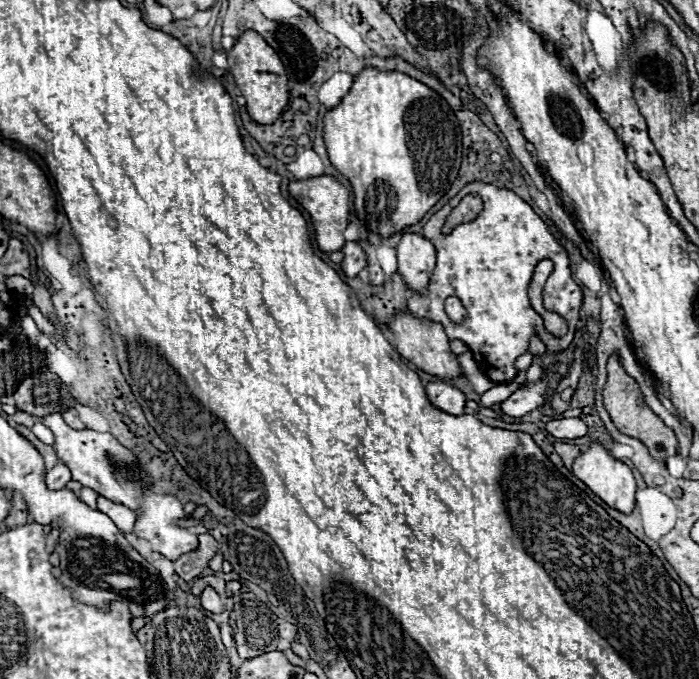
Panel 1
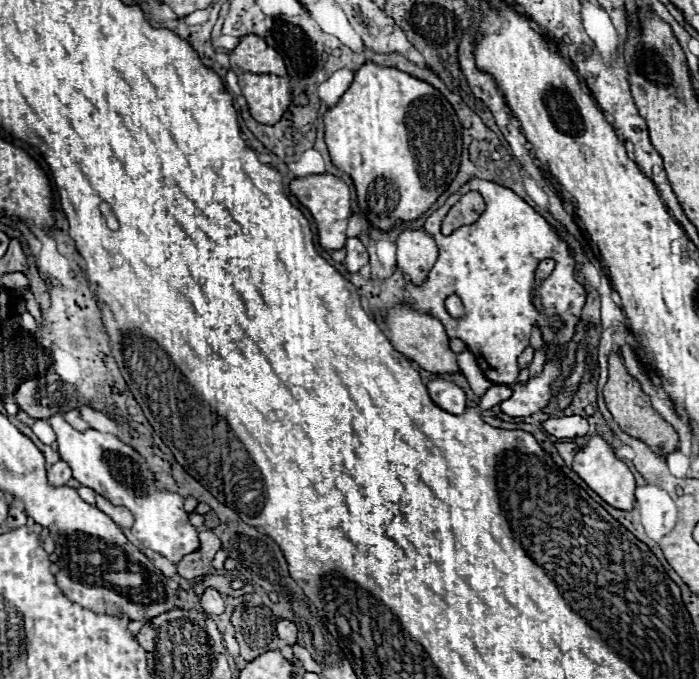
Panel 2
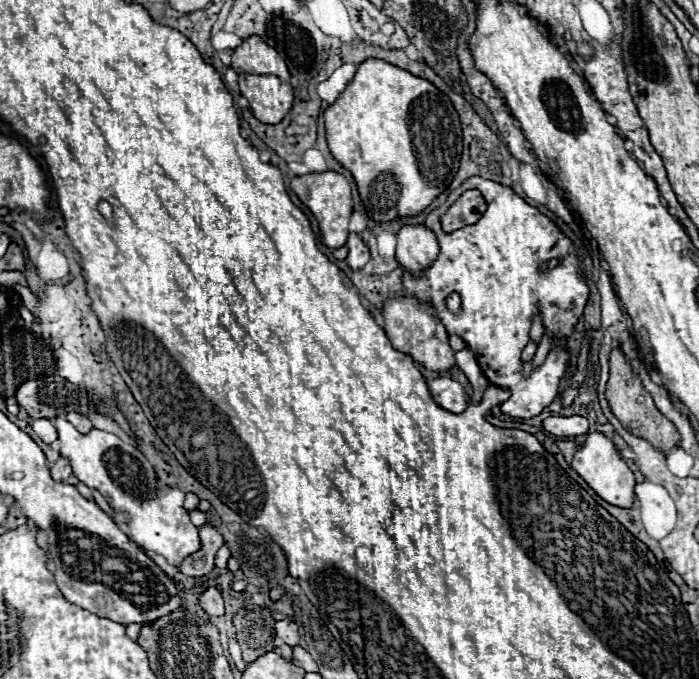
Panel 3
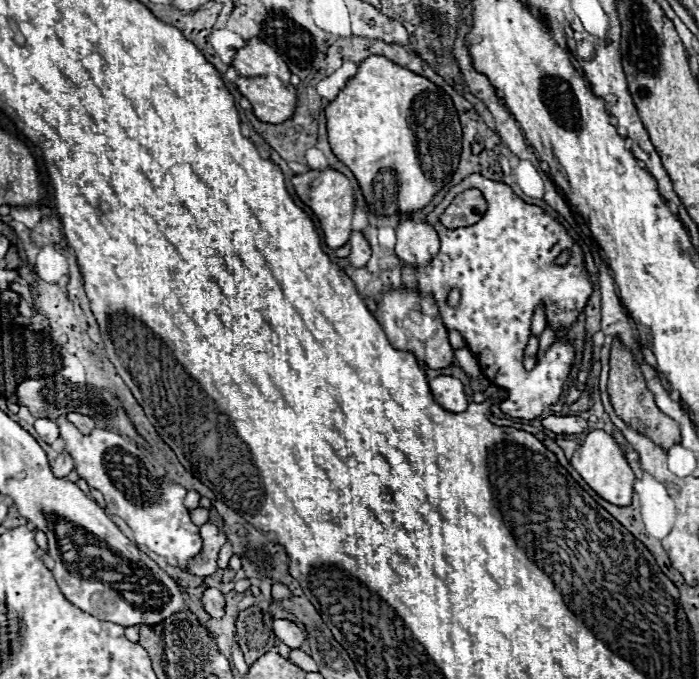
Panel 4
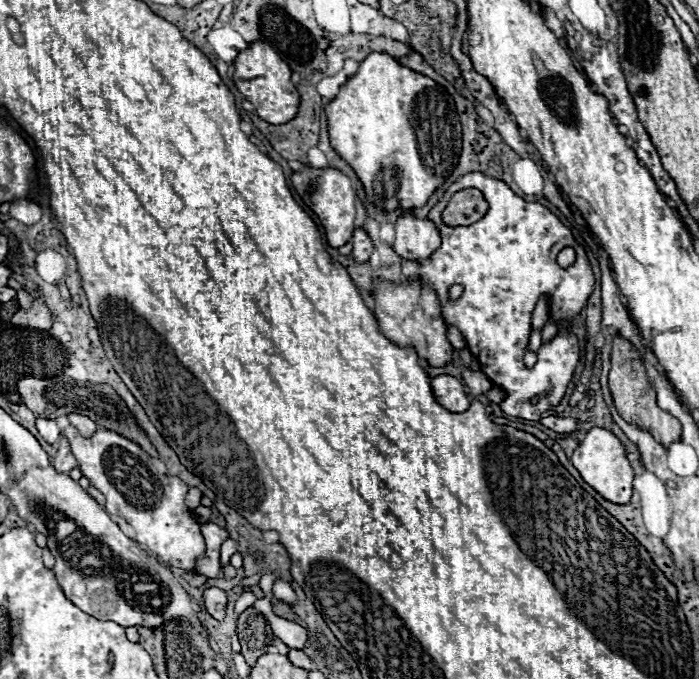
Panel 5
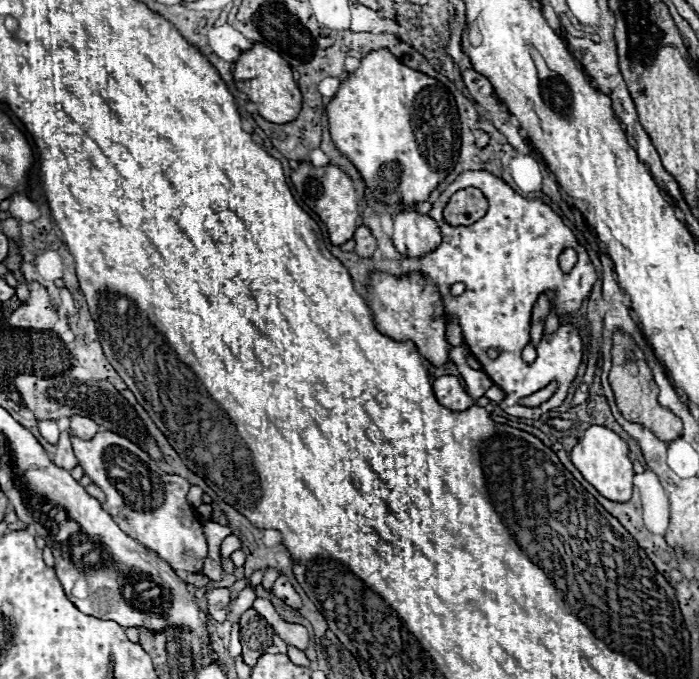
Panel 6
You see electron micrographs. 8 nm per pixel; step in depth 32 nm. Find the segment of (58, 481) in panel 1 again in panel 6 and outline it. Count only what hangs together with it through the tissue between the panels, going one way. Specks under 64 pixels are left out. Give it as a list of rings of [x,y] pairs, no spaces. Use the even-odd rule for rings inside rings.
[[[62,430],[60,432],[60,440],[56,444],[56,454],[54,454],[52,460],[58,466],[66,468],[66,470],[72,470],[74,466],[78,466],[76,456],[74,456],[74,450],[72,450],[72,442],[70,442],[70,432],[68,430]]]

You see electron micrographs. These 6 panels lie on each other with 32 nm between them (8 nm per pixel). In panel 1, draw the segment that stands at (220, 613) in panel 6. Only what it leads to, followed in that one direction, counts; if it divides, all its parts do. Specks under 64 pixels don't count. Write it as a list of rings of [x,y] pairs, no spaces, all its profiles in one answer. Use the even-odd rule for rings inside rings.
[[[206,586],[202,596],[200,596],[200,600],[202,600],[202,608],[206,612],[212,612],[212,614],[220,614],[222,612],[222,600],[220,600],[220,596],[218,596],[218,592],[214,588]]]

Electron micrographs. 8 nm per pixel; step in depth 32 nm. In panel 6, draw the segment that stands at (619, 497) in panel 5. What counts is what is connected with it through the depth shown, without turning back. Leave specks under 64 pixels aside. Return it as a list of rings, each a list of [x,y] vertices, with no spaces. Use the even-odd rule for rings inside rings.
[[[590,426],[584,430],[584,436],[572,448],[570,458],[574,466],[582,472],[582,476],[608,500],[630,500],[632,496],[632,460],[628,444],[610,428],[606,426]]]

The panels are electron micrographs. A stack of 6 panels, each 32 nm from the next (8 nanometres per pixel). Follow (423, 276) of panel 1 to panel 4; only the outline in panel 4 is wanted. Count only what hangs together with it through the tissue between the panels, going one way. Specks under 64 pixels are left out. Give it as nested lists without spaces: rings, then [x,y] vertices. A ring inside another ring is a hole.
[[[410,218],[400,220],[396,228],[396,246],[394,252],[404,264],[426,266],[434,254],[440,250],[440,238],[432,224],[414,222]]]

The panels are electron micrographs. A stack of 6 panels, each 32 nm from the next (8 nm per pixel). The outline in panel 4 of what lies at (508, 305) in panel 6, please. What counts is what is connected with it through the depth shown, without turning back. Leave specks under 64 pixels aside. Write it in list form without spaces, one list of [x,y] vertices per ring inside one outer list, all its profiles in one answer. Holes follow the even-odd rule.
[[[470,174],[460,184],[452,186],[426,220],[436,228],[442,246],[424,268],[403,264],[404,286],[418,288],[422,294],[432,294],[436,298],[446,328],[460,330],[470,352],[478,356],[484,376],[494,386],[508,392],[508,398],[500,402],[500,409],[510,417],[536,420],[544,410],[560,400],[576,360],[576,348],[572,346],[572,340],[560,336],[540,356],[534,370],[524,370],[520,356],[524,356],[530,338],[530,318],[536,306],[544,302],[548,324],[558,334],[566,332],[574,324],[592,294],[592,274],[584,264],[582,248],[572,240],[568,230],[540,206],[526,204],[510,186],[484,178],[482,174]],[[469,188],[476,188],[484,194],[488,200],[488,212],[474,226],[454,230],[444,228],[440,224],[440,214],[457,194]],[[568,248],[572,248],[572,260],[568,266],[554,264],[556,256]],[[454,286],[462,290],[462,296],[458,306],[452,308],[446,298]]]

